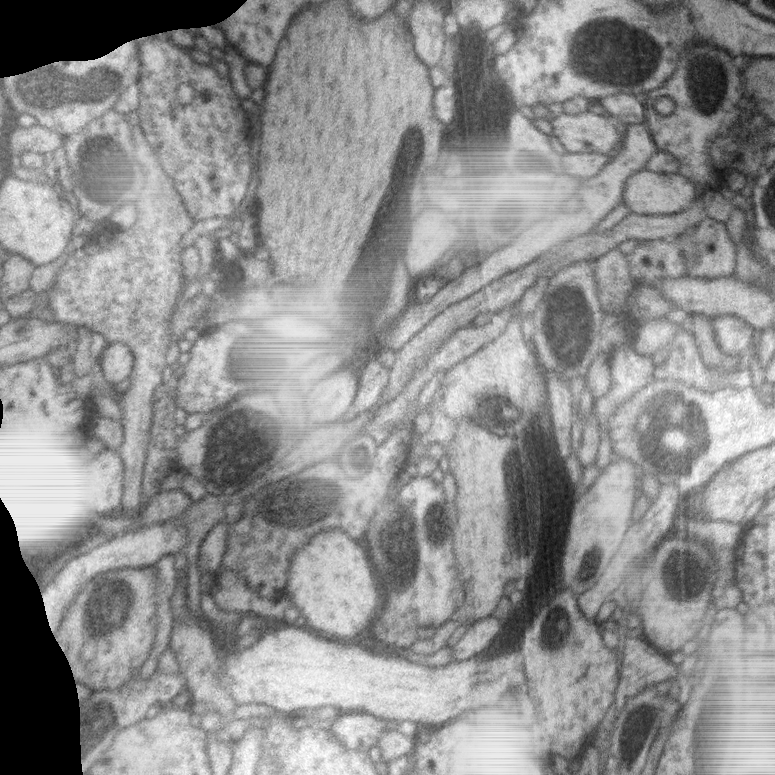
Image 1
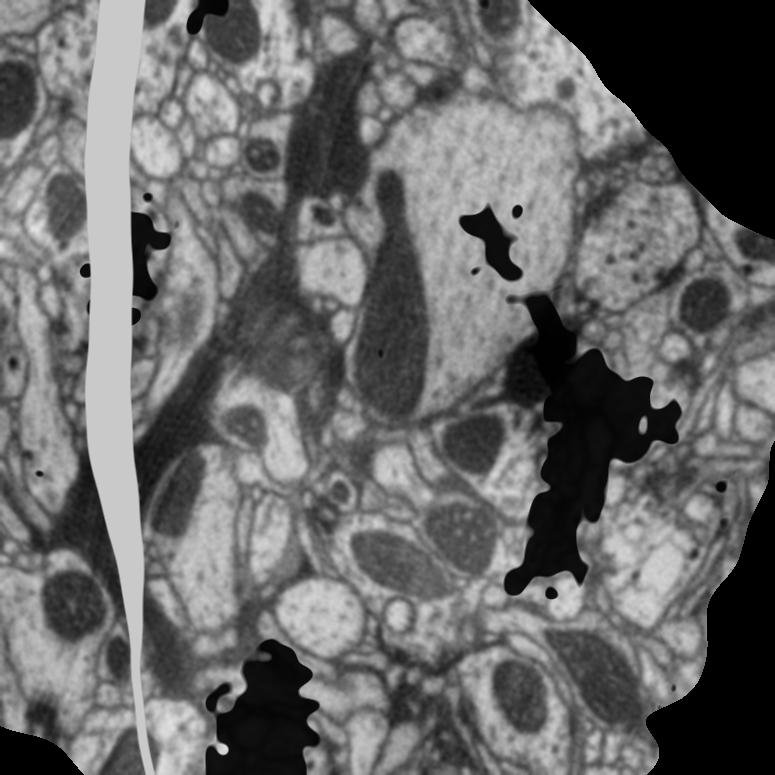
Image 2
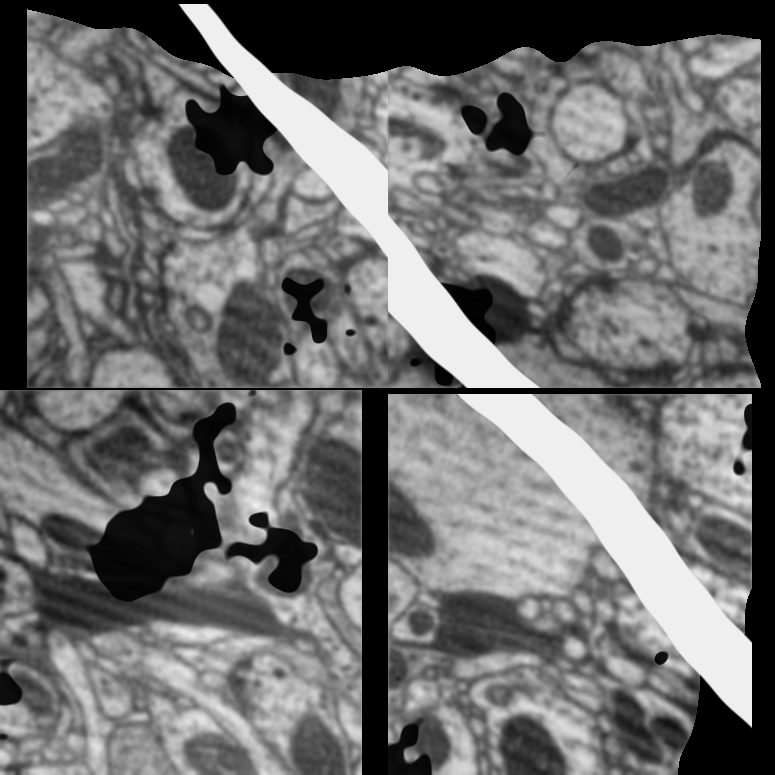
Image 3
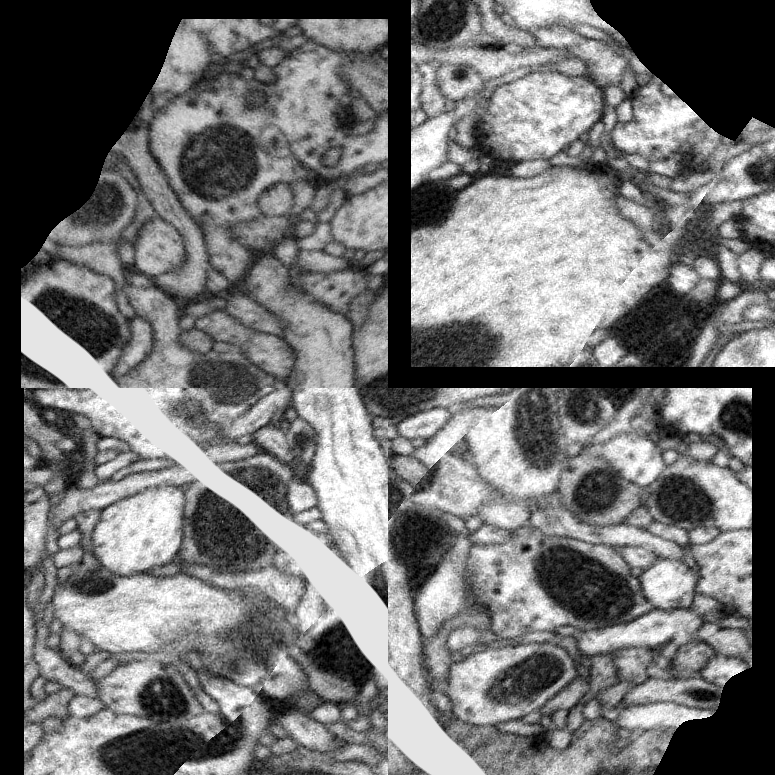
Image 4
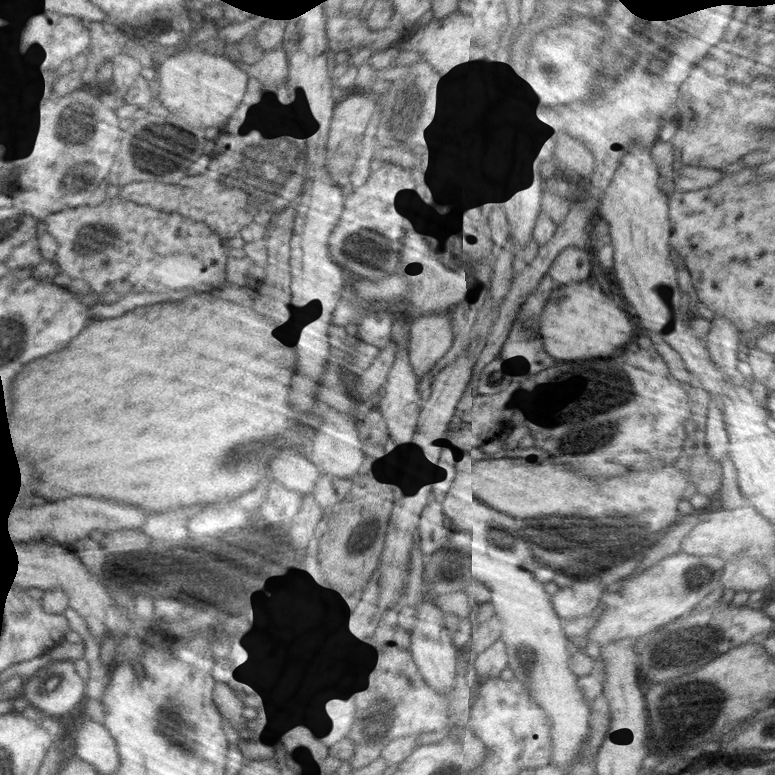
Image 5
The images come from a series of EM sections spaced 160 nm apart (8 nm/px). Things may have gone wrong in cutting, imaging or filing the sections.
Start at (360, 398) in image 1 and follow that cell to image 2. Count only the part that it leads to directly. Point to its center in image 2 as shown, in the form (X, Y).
(349, 427)

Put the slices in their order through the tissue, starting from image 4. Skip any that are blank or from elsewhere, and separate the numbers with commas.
4, 3, 2, 1, 5

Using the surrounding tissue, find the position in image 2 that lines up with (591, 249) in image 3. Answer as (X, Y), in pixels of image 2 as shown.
(678, 312)

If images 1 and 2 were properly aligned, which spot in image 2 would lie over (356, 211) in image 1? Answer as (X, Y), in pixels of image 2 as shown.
(441, 254)

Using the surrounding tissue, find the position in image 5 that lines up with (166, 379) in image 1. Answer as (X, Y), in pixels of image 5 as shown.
(374, 154)

